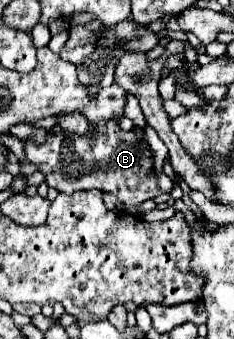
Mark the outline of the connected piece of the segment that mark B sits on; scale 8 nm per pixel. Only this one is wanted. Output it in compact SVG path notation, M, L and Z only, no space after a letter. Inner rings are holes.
M105 121L97 127L97 137L89 139L89 155L85 155L85 139L71 131L49 133L45 145L35 145L31 141L25 143L27 159L45 173L45 183L49 187L59 189L61 193L83 191L83 189L101 189L113 193L125 211L139 207L143 201L153 199L161 193L171 193L175 183L167 175L149 175L153 167L151 155L147 155L147 147L135 139L133 131L121 131L115 121Z

